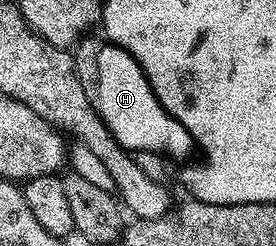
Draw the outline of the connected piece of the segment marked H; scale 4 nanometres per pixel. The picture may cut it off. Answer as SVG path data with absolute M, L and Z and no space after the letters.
M103 45L95 57L93 100L99 117L105 123L105 127L109 127L113 139L117 139L122 149L134 151L136 154L164 153L167 157L189 156L191 149L193 150L189 131L185 131L185 127L176 117L163 110L137 59L133 59L133 55L129 55L129 51L125 51L120 45Z

